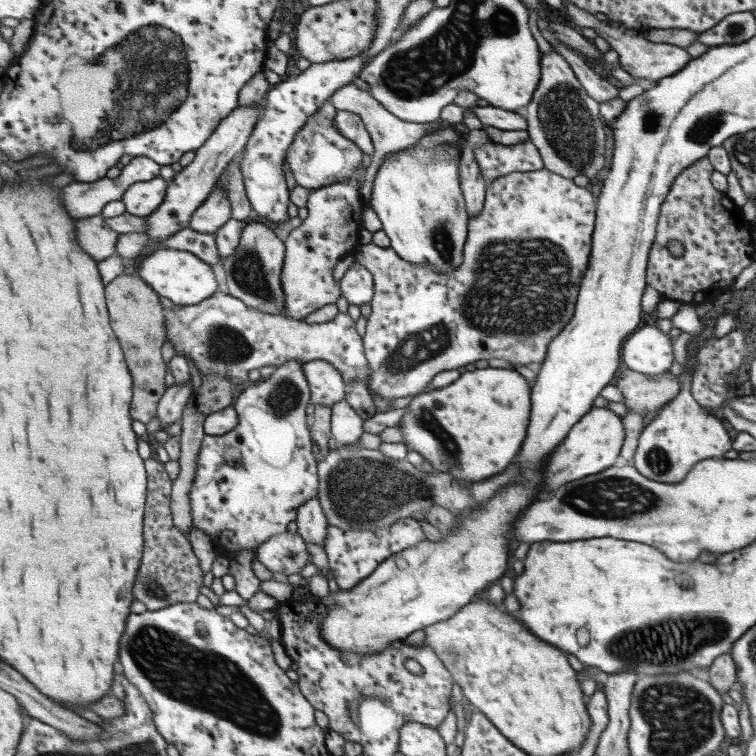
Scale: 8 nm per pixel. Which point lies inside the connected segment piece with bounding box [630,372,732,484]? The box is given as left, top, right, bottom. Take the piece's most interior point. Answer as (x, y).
(682, 433)

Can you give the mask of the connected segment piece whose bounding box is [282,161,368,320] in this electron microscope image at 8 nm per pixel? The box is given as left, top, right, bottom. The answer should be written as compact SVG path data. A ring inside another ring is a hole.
M365 161L345 182L314 189L307 203L307 218L285 235L287 255L282 278L286 314L283 316L304 320L327 304L337 304L337 300L343 296L342 285L335 280L333 270L345 256L354 254L362 246L361 230L365 226L361 216L367 195L359 180L363 178L363 170L367 172L367 165Z

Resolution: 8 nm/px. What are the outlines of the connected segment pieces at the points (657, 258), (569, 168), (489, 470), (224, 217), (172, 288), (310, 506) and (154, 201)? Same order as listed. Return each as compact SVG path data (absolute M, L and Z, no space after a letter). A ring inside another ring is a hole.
M701 157L675 176L661 201L645 275L645 286L656 290L661 300L693 304L713 302L722 292L731 289L735 277L753 261L752 224L743 218L741 208L725 193L713 188L709 180L711 172L711 163ZM671 240L683 244L681 257L672 256L667 250Z
M557 51L543 53L541 80L531 103L521 113L527 119L533 144L539 148L547 170L568 179L584 174L593 178L605 166L605 132L593 100L576 76L572 64Z
M502 364L495 368L484 365L472 367L463 370L455 384L417 395L407 406L406 414L397 423L397 427L405 439L406 448L425 456L433 464L435 472L449 472L461 482L481 482L505 472L509 462L517 458L533 411L531 389L533 386L529 387L527 380L514 366L513 369L507 369Z
M217 185L201 208L195 211L189 227L204 233L216 233L233 218L232 210L233 205L227 197L227 189L221 189Z
M161 248L147 256L137 274L163 298L170 299L175 305L192 306L203 303L218 292L218 281L214 266L185 249Z
M319 498L309 499L299 507L296 522L297 532L305 539L305 542L317 543L325 548L329 523Z
M157 177L150 181L133 184L126 193L126 210L135 216L148 217L152 215L165 202L168 194L167 181Z

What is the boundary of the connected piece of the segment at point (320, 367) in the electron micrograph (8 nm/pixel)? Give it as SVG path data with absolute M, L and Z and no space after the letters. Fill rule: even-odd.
M313 360L304 364L304 368L311 387L312 404L333 408L333 405L345 399L348 386L335 365L325 360Z

